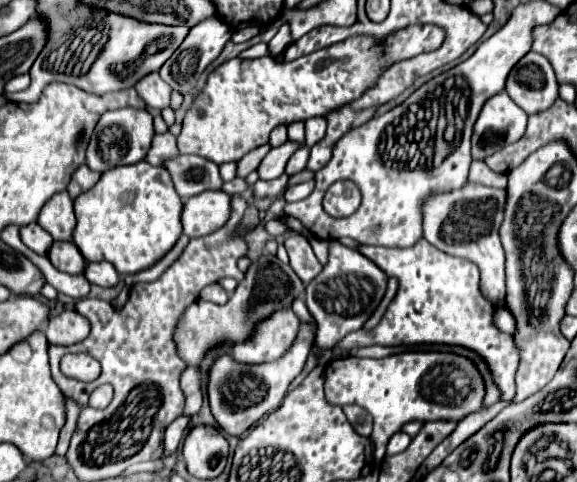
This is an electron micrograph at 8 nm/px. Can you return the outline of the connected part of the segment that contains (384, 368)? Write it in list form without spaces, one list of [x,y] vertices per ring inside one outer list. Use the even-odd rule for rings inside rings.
[[[404,352],[396,356],[372,360],[354,356],[337,357],[330,360],[326,366],[326,400],[332,406],[362,406],[366,408],[374,420],[372,442],[374,442],[374,456],[376,460],[384,458],[386,442],[392,434],[400,432],[406,422],[420,420],[452,420],[460,422],[468,414],[484,410],[484,380],[476,364],[460,354],[448,352]],[[450,366],[464,370],[472,382],[472,392],[468,398],[462,398],[460,392],[448,396],[448,382],[450,382]]]

